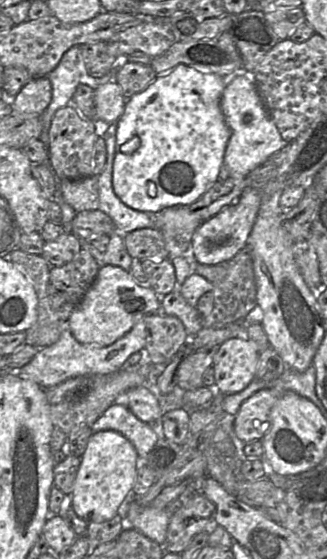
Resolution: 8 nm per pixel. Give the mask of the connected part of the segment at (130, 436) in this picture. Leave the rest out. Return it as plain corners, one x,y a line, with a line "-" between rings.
122,403
112,404
90,429
93,433
114,430
127,438
137,452
137,469
147,466
148,454
158,440
151,425
138,419

